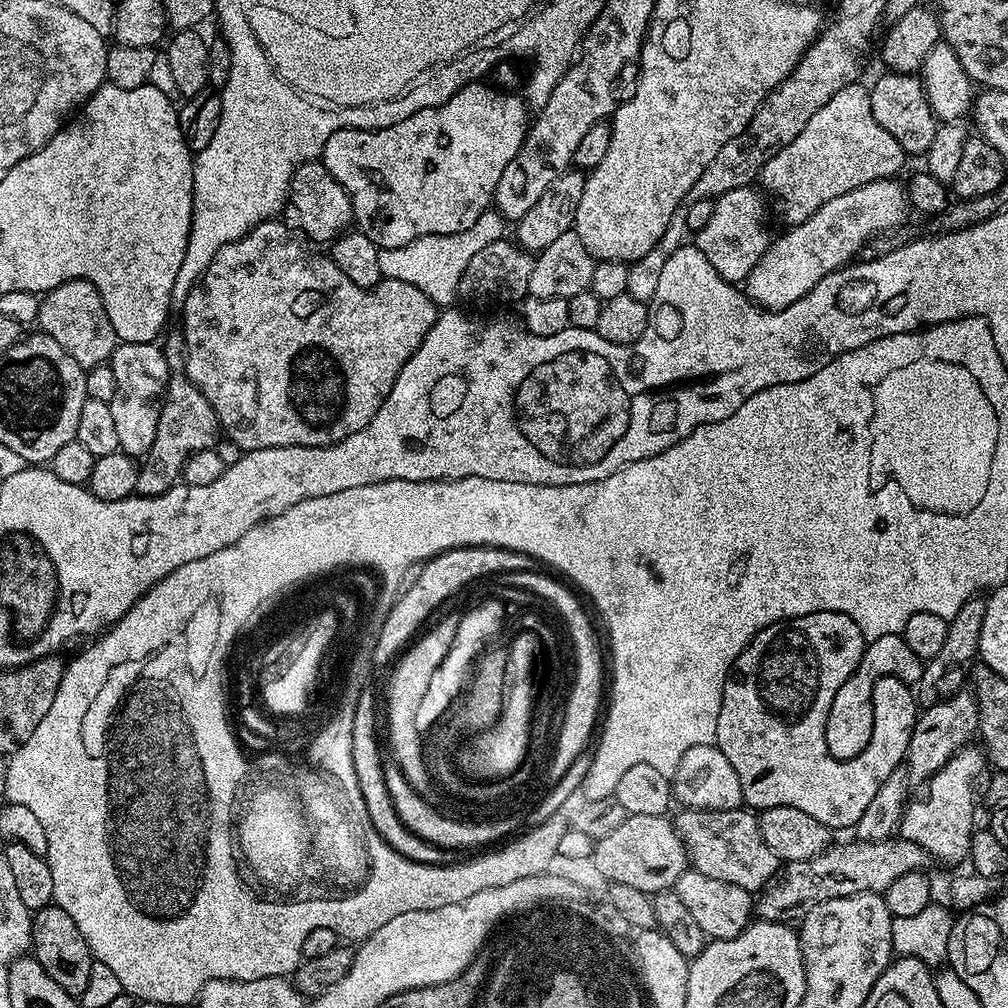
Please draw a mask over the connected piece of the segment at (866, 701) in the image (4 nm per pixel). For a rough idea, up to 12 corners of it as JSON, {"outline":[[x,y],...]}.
{"outline":[[903,635],[867,641],[842,682],[824,731],[839,760],[862,754],[874,730],[876,683],[910,686],[925,661]]}

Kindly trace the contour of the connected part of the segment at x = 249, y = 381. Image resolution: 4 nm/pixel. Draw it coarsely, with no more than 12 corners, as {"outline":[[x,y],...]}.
{"outline":[[279,219],[190,290],[183,375],[244,452],[378,414],[438,306]]}

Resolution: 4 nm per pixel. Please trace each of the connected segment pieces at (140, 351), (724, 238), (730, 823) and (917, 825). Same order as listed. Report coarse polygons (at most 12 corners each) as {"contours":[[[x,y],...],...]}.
{"contours":[[[117,343],[120,451],[147,456],[168,388],[159,343]],[[755,187],[715,197],[698,251],[739,285],[770,243]],[[684,808],[676,833],[706,878],[756,894],[782,862],[755,811]],[[954,753],[904,809],[898,832],[933,861],[960,864],[986,757]]]}

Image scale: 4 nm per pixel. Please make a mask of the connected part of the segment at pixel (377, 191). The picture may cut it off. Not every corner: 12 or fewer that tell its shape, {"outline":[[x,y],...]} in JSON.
{"outline":[[465,84],[322,162],[377,248],[489,211],[530,112]]}

